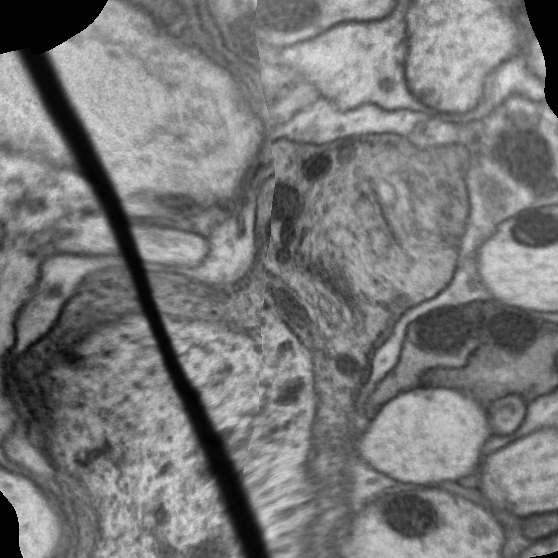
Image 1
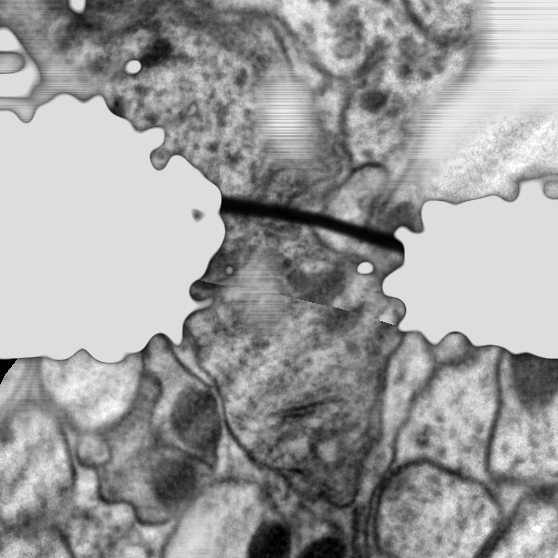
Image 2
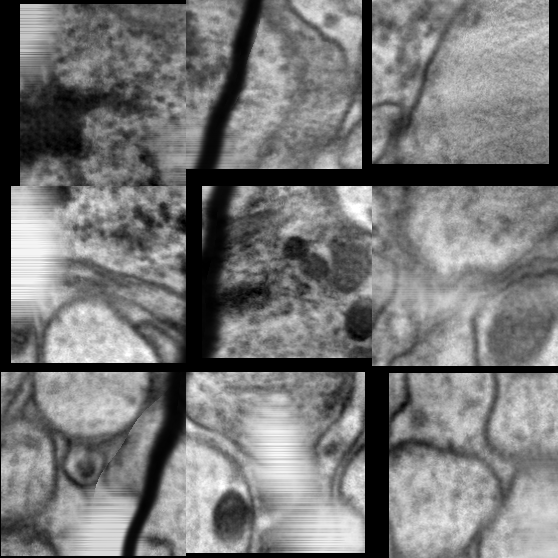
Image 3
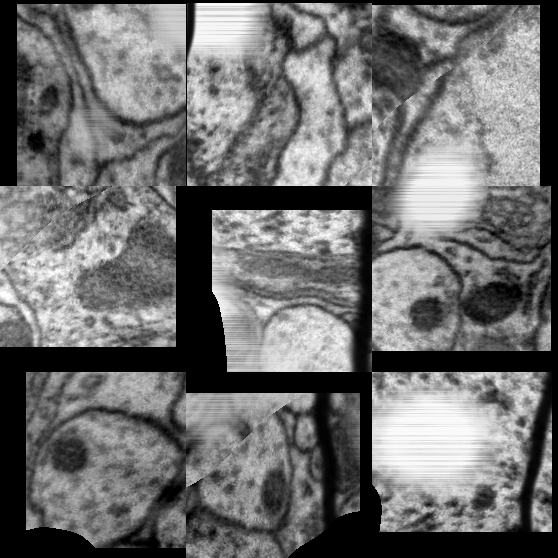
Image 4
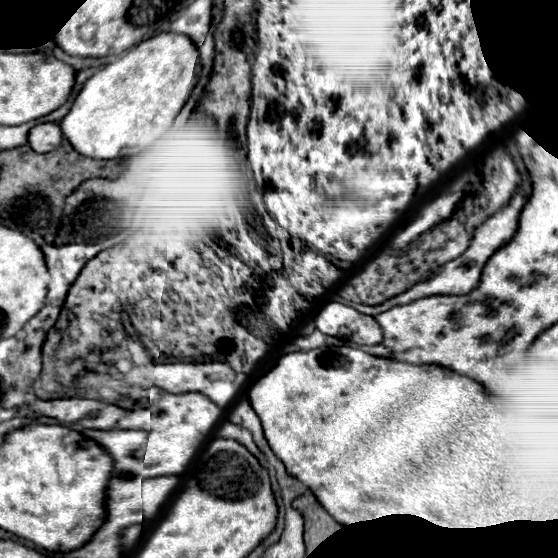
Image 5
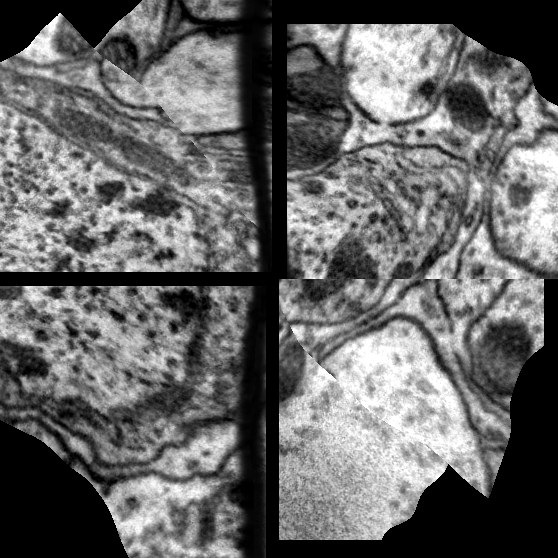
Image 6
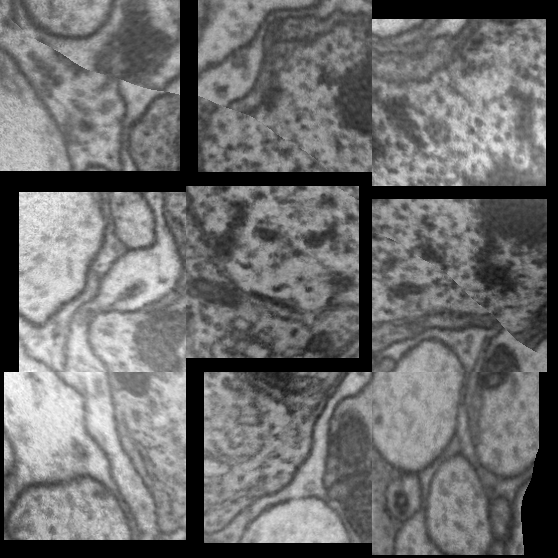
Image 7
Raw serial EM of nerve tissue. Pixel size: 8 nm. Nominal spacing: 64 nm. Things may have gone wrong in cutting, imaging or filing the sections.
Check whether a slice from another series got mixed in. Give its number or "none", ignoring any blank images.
none

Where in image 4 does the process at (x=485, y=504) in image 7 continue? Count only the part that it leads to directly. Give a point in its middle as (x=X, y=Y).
(x=248, y=477)

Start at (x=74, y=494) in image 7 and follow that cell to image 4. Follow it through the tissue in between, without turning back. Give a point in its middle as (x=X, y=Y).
(x=99, y=472)

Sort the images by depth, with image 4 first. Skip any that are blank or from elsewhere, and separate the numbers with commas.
4, 6, 2, 5, 1, 3, 7

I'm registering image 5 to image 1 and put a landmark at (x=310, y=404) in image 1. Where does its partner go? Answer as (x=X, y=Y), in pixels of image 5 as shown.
(x=255, y=88)

